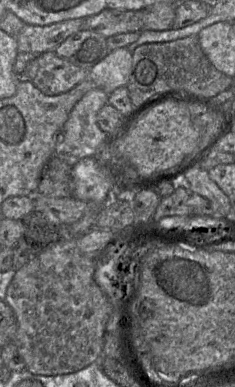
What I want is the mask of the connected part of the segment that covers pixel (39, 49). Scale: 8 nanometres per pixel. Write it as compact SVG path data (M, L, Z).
M86 18L69 19L46 26L26 25L16 36L18 52L41 55L55 52L70 35L83 29Z

